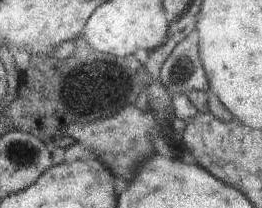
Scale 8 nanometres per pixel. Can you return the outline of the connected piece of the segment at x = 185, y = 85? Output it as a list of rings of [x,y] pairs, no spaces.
[[[184,40],[164,64],[161,82],[168,88],[170,95],[190,92],[192,89],[208,94],[210,82],[207,78],[198,40]]]

